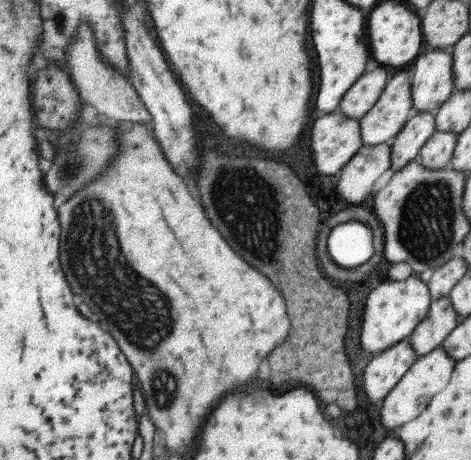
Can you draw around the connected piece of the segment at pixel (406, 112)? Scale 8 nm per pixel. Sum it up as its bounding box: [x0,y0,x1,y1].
[359,68,413,144]

